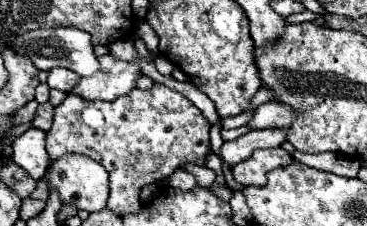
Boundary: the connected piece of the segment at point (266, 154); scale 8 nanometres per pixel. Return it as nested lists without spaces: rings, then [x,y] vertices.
[[[282,147],[274,149],[258,149],[252,153],[250,159],[242,161],[236,169],[236,181],[240,185],[264,185],[266,183],[266,173],[274,167],[286,167],[292,161],[290,153],[284,151]]]

